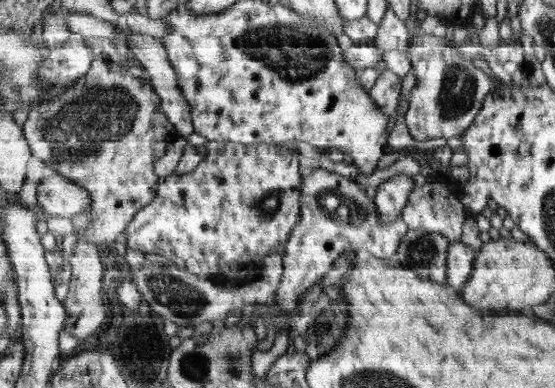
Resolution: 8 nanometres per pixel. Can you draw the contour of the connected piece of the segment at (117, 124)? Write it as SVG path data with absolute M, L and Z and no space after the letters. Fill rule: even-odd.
M95 60L85 76L56 98L35 108L25 124L25 136L33 154L89 191L92 223L86 230L85 240L97 244L104 252L109 244L127 232L133 217L153 202L161 179L155 174L155 161L167 152L168 144L182 135L161 108L156 90L149 82L147 86L139 84L139 79L135 79L133 72L119 72L119 76L113 78L109 64ZM123 84L129 96L121 96ZM113 88L115 96L107 96L105 92Z

